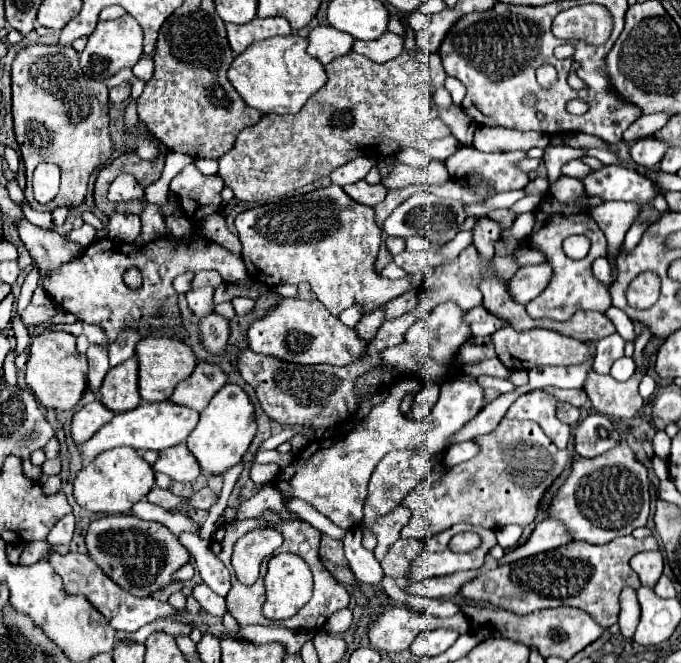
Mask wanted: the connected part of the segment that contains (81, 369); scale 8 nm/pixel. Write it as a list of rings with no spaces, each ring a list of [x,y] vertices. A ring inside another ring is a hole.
[[[46,330],[34,336],[28,362],[26,362],[26,384],[44,408],[72,410],[86,390],[88,360],[76,350],[76,336],[64,330]]]

